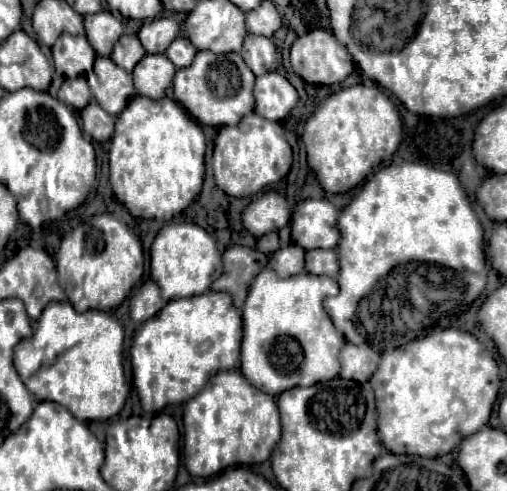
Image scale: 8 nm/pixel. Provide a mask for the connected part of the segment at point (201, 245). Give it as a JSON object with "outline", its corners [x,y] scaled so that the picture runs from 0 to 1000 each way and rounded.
{"outline":[[[333,454],[318,462],[298,499],[298,568],[318,585],[325,613],[396,601],[436,556],[440,536],[424,487],[400,462],[381,454]]]}

